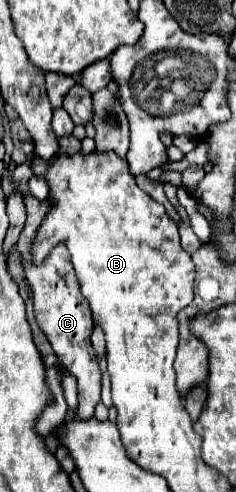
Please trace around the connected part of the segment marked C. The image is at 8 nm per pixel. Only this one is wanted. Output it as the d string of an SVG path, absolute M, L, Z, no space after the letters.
M30 193L24 195L24 205L26 205L26 225L24 231L20 233L18 239L18 251L22 255L24 263L24 273L32 289L34 297L34 313L40 329L48 337L52 349L56 351L58 363L64 365L76 379L78 379L78 415L80 417L90 417L94 415L94 407L100 401L100 379L102 373L98 369L96 353L90 345L90 333L92 333L92 317L90 317L90 307L86 305L86 299L80 295L78 289L78 279L74 277L74 269L70 263L70 253L64 245L58 245L58 253L50 255L48 261L44 261L40 267L36 267L30 259L30 245L34 239L34 233L46 215L48 201L38 201Z

